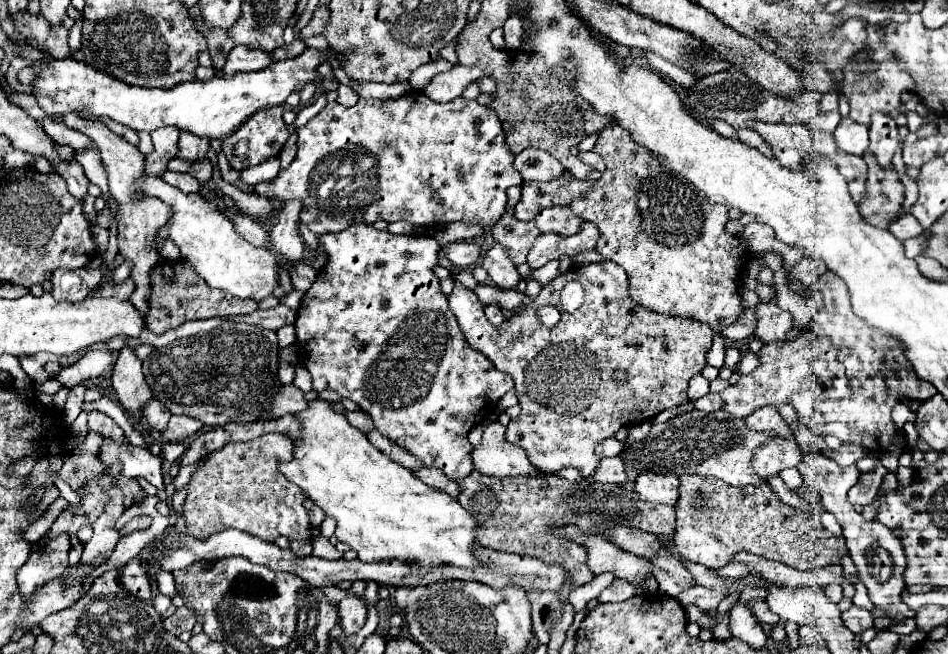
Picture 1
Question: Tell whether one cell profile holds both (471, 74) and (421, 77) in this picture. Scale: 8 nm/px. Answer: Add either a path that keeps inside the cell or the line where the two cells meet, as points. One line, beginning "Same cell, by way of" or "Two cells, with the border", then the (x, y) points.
Two cells, with the border (422, 91), (429, 84), (429, 81), (431, 81), (431, 79), (435, 77), (435, 75), (451, 71), (451, 69), (453, 69), (455, 65)

